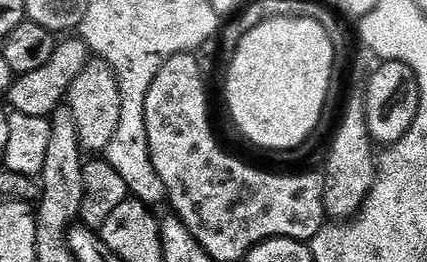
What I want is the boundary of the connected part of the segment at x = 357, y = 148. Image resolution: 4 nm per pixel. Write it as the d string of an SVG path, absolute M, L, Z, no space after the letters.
M362 102L355 103L344 113L343 124L336 129L331 139L331 148L327 151L327 171L323 184L325 205L332 220L346 221L361 210L375 184L376 170L377 144L371 138L367 109Z

